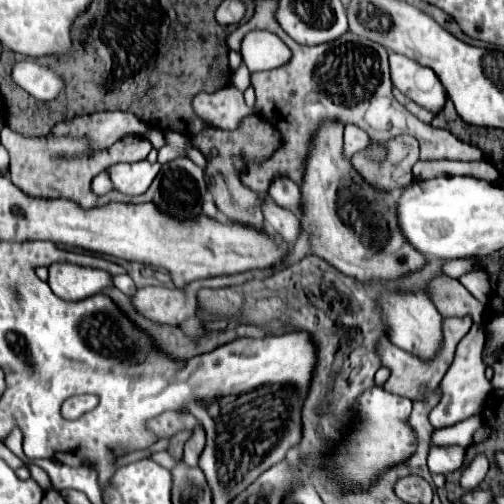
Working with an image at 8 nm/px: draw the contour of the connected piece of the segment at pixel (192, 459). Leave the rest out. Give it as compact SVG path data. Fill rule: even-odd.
M197 426L185 444L185 454L183 454L185 464L197 466L197 460L199 460L199 454L203 452L203 448L205 448L205 432L203 432L203 426Z

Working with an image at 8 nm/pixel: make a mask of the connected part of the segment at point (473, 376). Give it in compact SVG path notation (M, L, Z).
M477 324L469 330L469 334L459 342L455 362L439 384L441 389L441 402L431 410L429 420L435 428L447 428L465 420L479 412L483 408L483 402L487 394L491 392L491 382L485 378L485 366L481 360L481 350L485 342L485 328L477 328Z

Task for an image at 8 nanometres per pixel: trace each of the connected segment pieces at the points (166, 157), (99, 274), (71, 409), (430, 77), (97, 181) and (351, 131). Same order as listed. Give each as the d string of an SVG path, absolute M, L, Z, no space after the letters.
M165 132L165 140L167 140L167 144L159 150L159 158L157 158L159 164L165 164L177 156L183 156L185 150L191 146L189 138L185 138L179 132Z
M57 262L49 266L49 286L59 298L83 300L113 288L113 276L105 270Z
M83 394L83 396L75 396L75 398L69 398L63 402L61 406L61 416L65 420L73 420L73 418L79 418L81 414L93 410L97 406L99 398L93 396L93 394Z
M389 54L391 64L391 80L393 86L399 88L409 100L423 106L425 110L439 114L445 106L445 90L437 80L435 72L415 64L413 60L397 54Z
M101 172L99 176L93 178L93 182L91 182L91 190L93 190L95 194L107 194L109 190L113 190L113 184L111 184L107 172Z
M355 124L345 126L345 154L347 156L351 156L351 152L363 150L365 146L369 146L369 142L371 138L361 128L357 128Z

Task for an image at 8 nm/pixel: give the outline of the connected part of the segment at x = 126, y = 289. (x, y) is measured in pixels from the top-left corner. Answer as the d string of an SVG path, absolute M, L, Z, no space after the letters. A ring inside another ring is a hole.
M115 276L115 286L117 286L123 294L127 294L127 296L133 296L133 294L137 292L135 282L131 280L131 276Z

